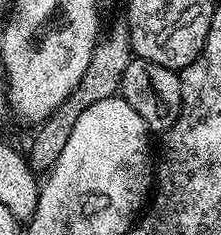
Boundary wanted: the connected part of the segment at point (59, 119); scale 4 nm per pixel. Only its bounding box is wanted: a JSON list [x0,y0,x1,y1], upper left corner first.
[26,25,134,172]

